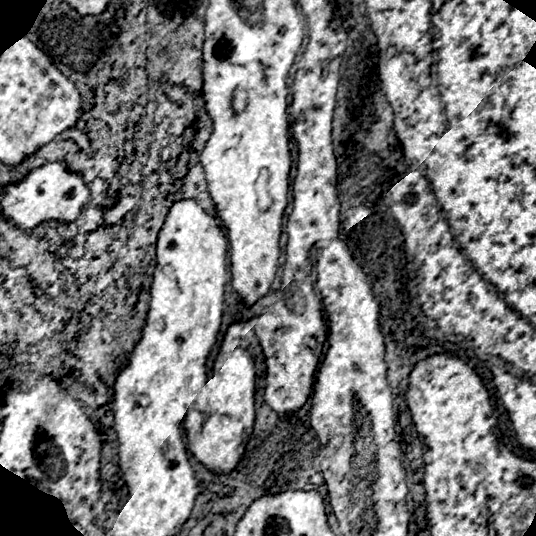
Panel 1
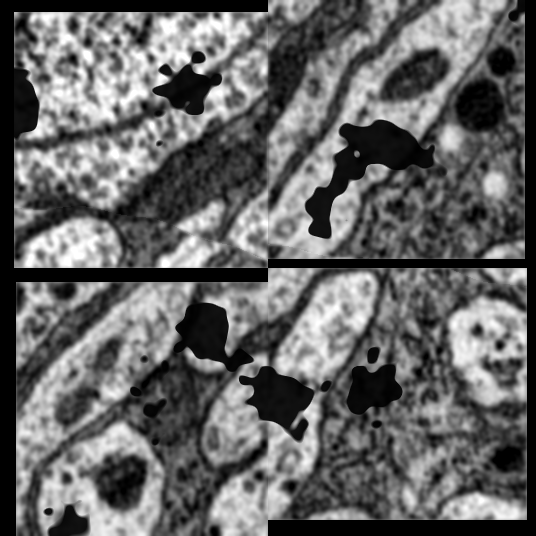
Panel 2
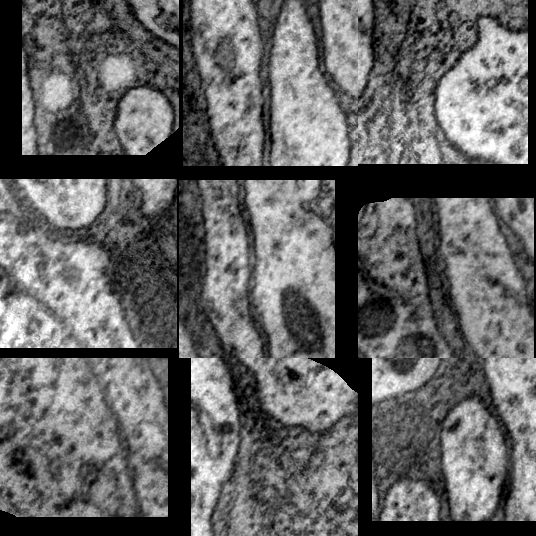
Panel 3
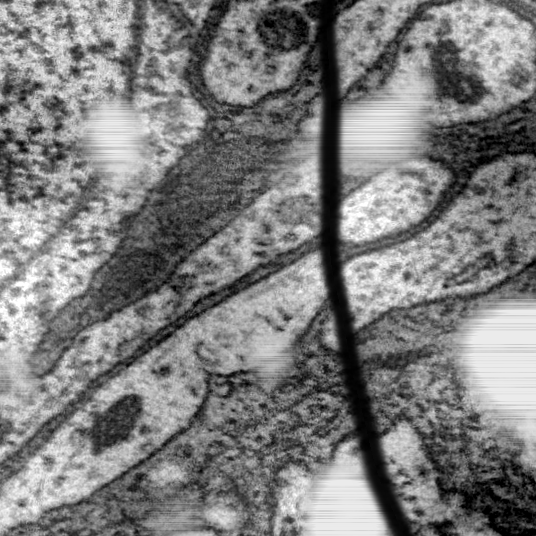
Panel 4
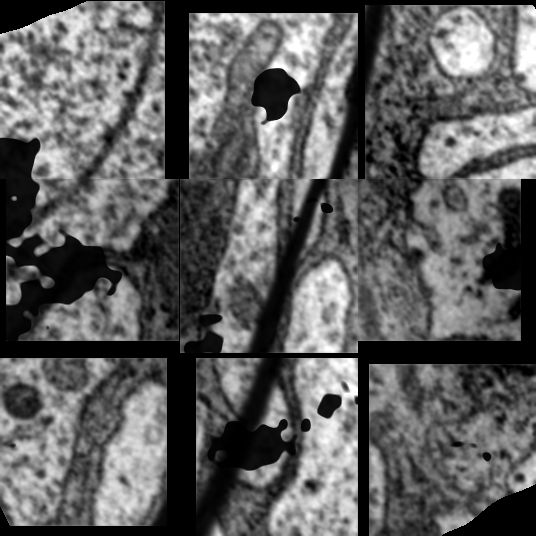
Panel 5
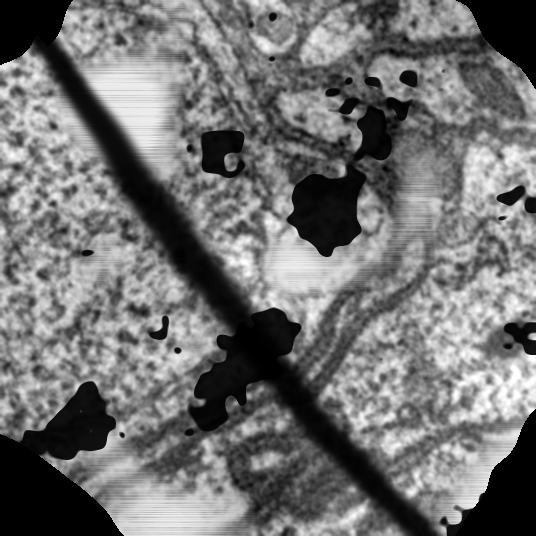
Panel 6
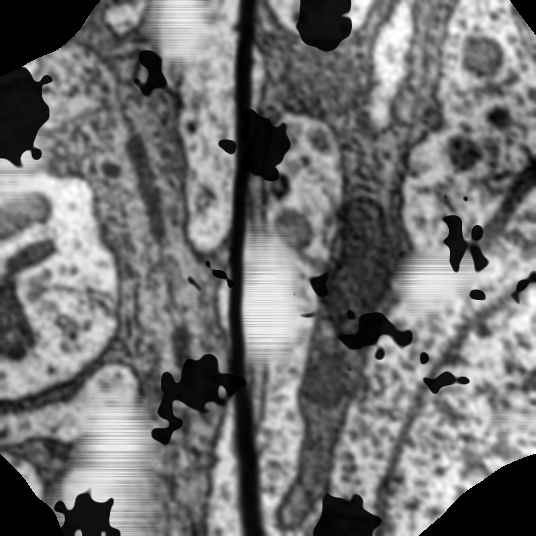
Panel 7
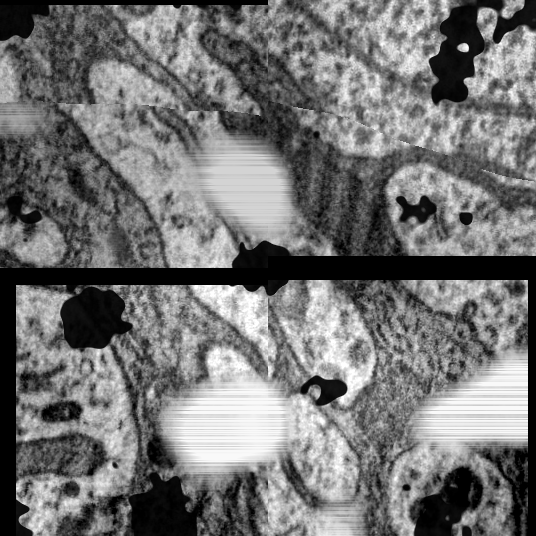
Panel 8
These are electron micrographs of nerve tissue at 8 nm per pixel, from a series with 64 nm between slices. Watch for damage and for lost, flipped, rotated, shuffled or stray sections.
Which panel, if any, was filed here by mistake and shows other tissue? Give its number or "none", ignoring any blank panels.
6

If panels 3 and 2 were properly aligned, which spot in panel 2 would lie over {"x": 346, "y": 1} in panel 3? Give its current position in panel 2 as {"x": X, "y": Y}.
{"x": 302, "y": 355}

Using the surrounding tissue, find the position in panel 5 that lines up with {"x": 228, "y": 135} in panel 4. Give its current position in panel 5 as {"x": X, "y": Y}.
{"x": 151, "y": 266}

